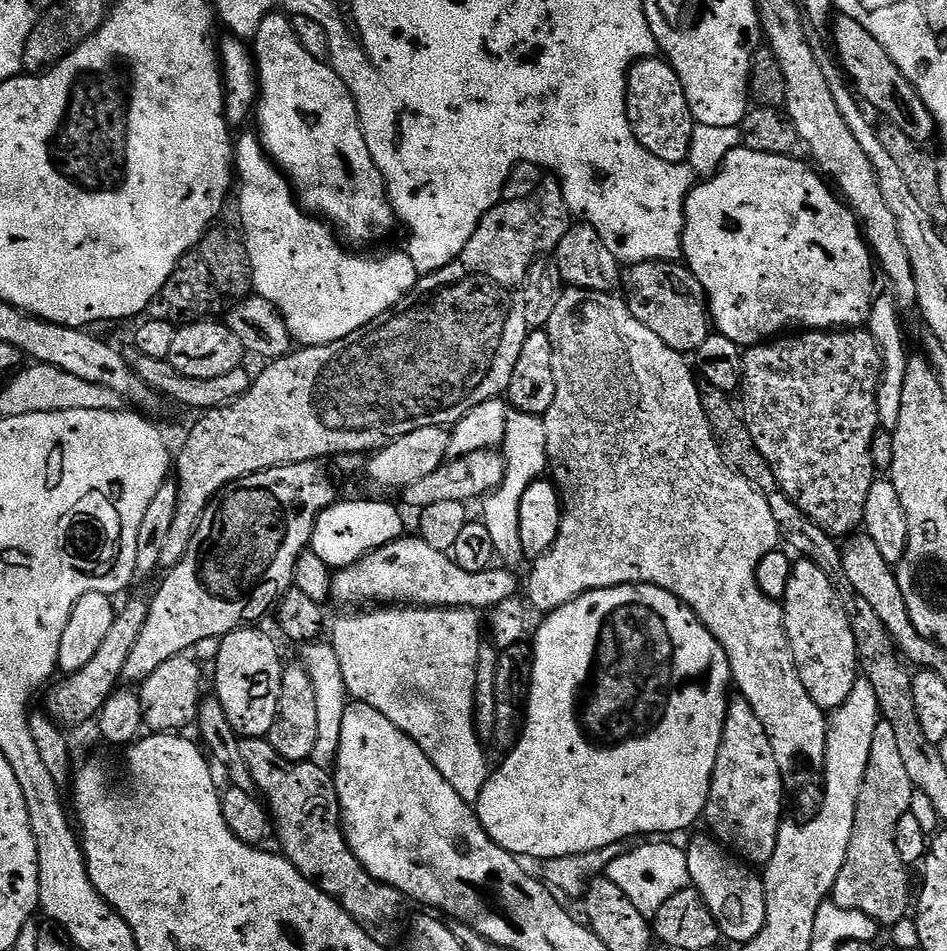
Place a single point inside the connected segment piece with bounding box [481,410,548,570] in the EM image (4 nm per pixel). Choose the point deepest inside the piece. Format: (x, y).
(523, 448)

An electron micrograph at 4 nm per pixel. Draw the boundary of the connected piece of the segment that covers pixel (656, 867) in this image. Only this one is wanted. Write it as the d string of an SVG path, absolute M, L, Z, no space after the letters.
M656 842L641 843L644 844L641 848L632 848L629 852L614 857L606 869L608 879L617 881L622 894L626 894L626 898L630 898L630 902L634 902L634 906L638 906L640 913L646 917L656 913L662 902L666 902L666 898L670 898L678 890L689 887L690 884L684 857L685 849L680 846L675 848L672 844L652 843Z

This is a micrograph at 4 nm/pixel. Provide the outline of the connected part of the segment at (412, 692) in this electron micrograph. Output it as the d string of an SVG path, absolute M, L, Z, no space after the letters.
M380 606L377 608L380 609L372 612L360 612L364 610L349 611L352 612L349 616L340 616L332 624L332 639L330 639L330 645L340 663L341 676L344 679L347 695L353 701L361 704L369 704L370 706L374 706L374 710L386 714L386 718L390 718L390 722L394 722L394 726L398 726L398 730L406 733L423 750L426 758L435 766L438 774L442 774L442 778L446 783L466 803L470 806L475 805L476 799L480 796L480 792L484 789L484 784L488 781L490 775L488 760L484 757L484 748L480 745L480 736L477 733L477 721L474 720L471 724L468 724L468 700L474 700L474 677L477 670L479 646L482 643L482 637L480 637L480 628L482 632L481 617L479 620L479 613L475 609L425 608L423 606Z

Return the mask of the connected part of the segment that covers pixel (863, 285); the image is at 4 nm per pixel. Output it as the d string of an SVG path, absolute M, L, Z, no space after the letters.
M743 146L730 149L723 164L715 171L715 175L697 183L684 202L683 263L688 271L694 274L694 278L698 278L702 290L708 296L708 311L715 331L719 335L730 338L730 342L741 346L759 344L785 330L856 330L867 325L872 315L874 257L868 250L860 225L847 204L826 183L825 177L815 167L807 163L804 165L802 161L796 159L795 155L758 154Z

